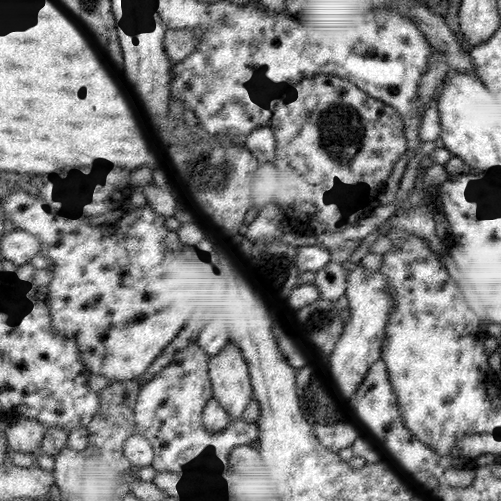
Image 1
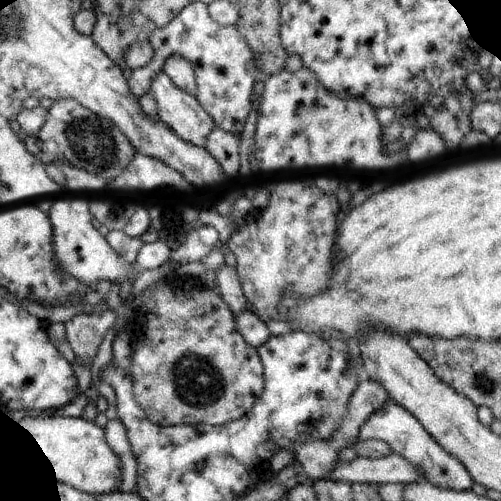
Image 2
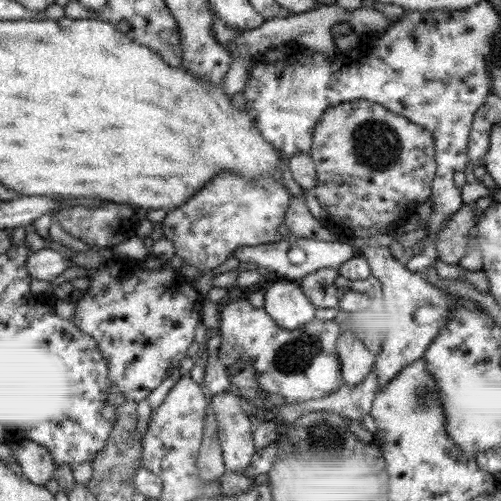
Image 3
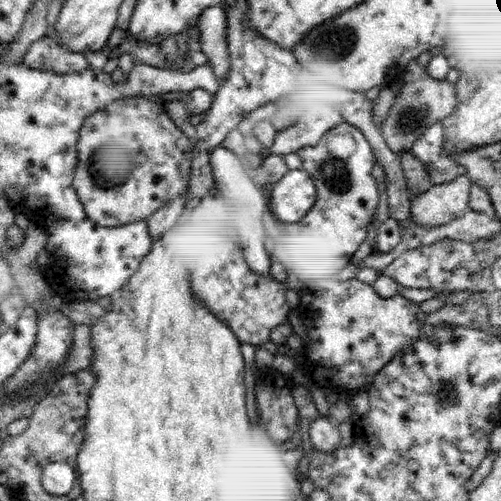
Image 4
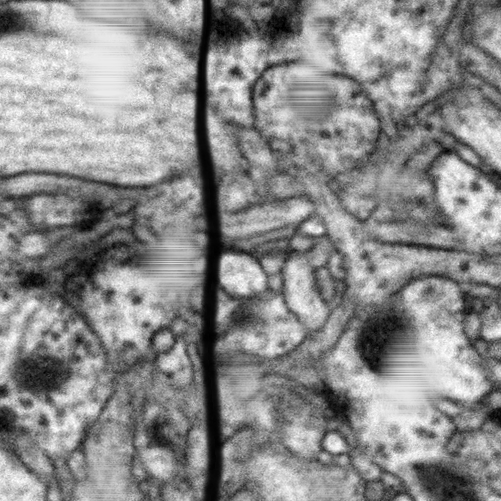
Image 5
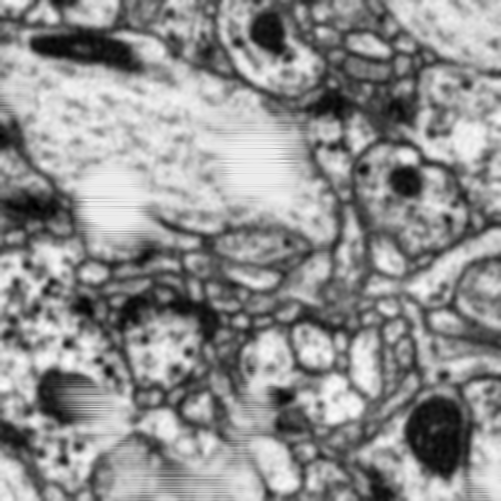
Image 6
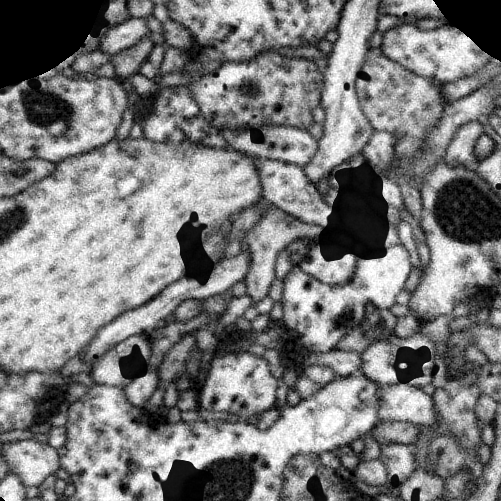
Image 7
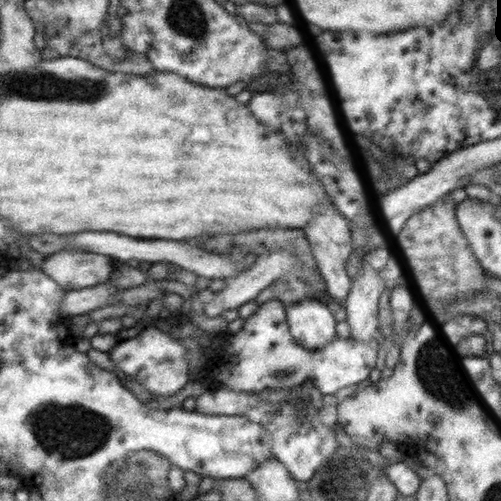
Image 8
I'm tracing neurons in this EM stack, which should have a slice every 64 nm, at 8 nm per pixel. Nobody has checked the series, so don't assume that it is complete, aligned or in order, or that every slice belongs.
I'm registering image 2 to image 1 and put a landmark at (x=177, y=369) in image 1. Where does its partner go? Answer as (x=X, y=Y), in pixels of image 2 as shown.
(x=237, y=103)

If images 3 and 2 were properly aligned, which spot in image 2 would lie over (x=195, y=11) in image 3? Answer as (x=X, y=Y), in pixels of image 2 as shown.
(x=424, y=404)

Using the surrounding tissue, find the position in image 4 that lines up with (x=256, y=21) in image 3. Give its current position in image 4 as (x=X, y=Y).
(x=30, y=315)

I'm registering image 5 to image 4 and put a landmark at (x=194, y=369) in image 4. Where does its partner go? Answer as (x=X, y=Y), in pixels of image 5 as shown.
(x=124, y=135)

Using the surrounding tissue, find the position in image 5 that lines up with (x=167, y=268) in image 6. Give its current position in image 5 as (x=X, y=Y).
(x=117, y=227)

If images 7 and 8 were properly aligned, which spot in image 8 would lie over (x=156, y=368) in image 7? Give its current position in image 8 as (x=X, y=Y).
(x=101, y=296)

